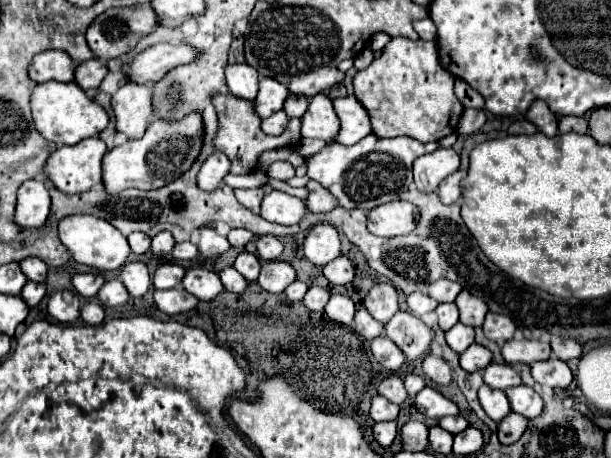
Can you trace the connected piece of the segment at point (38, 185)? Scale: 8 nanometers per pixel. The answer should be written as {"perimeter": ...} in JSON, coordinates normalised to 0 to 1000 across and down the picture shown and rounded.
{"perimeter":[[[52,389],[29,410],[26,489],[33,498],[62,498],[82,463],[82,424],[72,393]]]}

